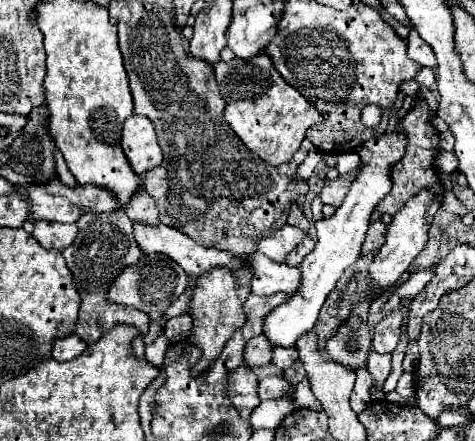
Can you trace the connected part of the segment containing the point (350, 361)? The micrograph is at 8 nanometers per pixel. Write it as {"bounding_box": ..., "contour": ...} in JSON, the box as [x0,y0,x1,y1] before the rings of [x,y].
{"bounding_box":[328,298,370,370],"contour":[[[370,298],[366,302],[360,302],[350,318],[338,328],[338,334],[334,334],[328,344],[328,356],[334,362],[340,362],[344,366],[350,366],[352,370],[364,368],[366,358],[370,354],[370,332],[366,326],[366,318],[368,318],[368,308],[370,308]]]}

